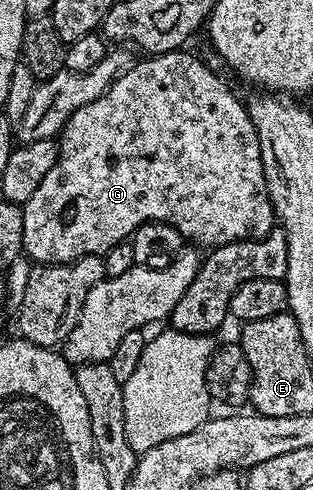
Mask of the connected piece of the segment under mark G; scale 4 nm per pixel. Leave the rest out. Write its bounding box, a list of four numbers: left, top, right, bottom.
[22,51,278,265]

